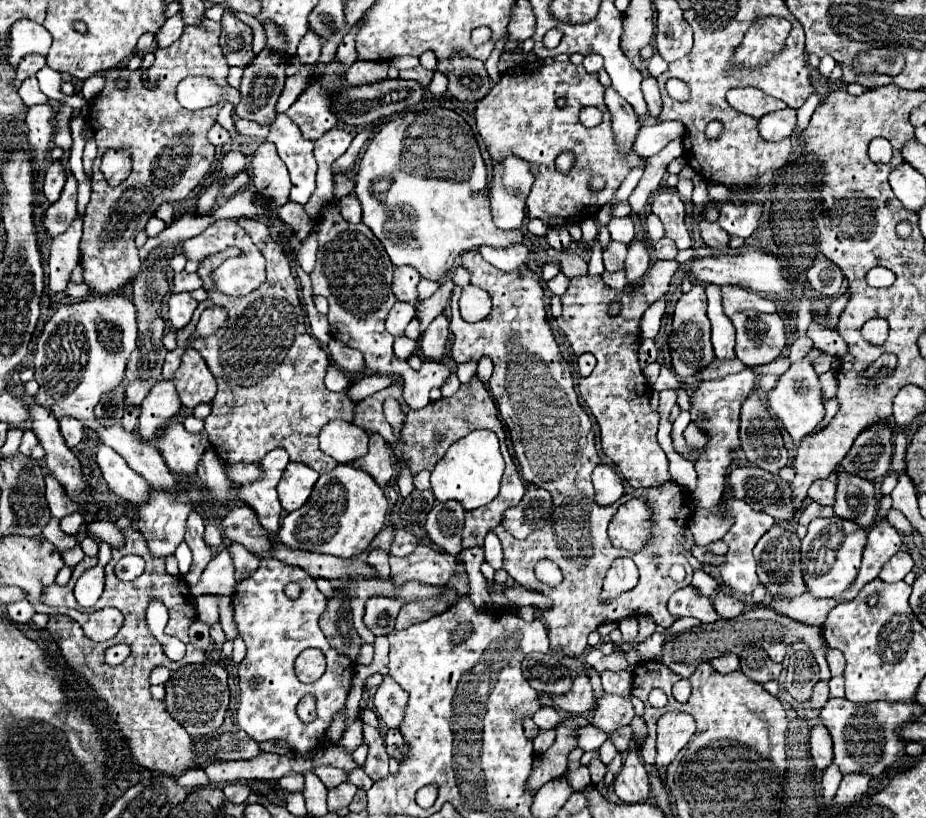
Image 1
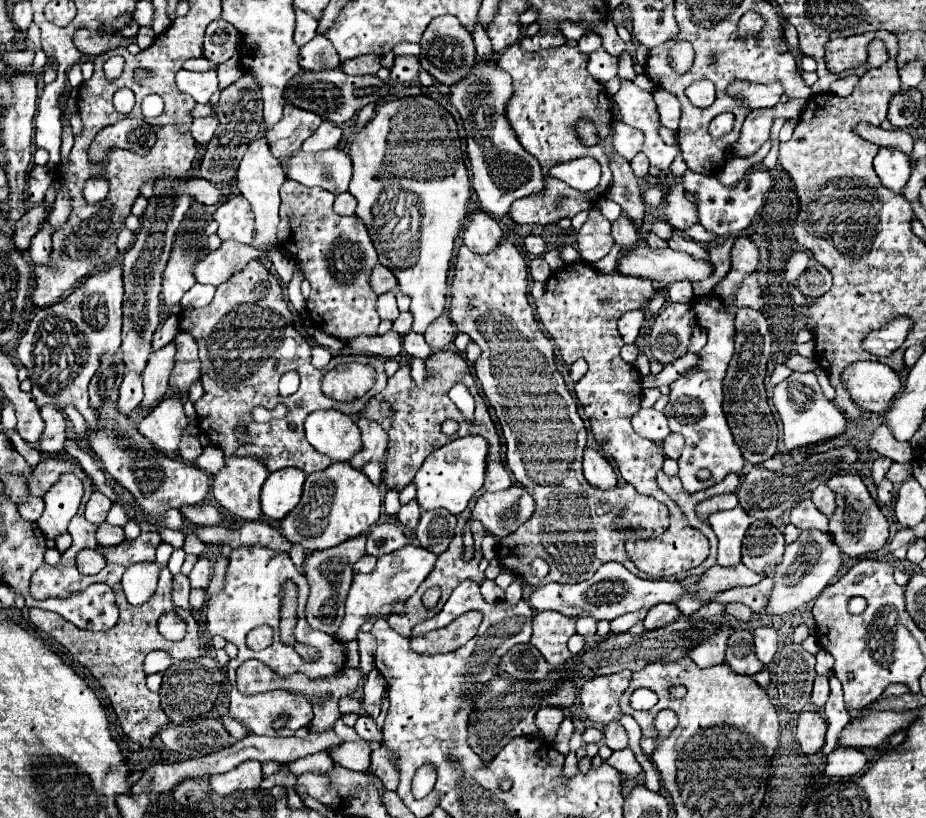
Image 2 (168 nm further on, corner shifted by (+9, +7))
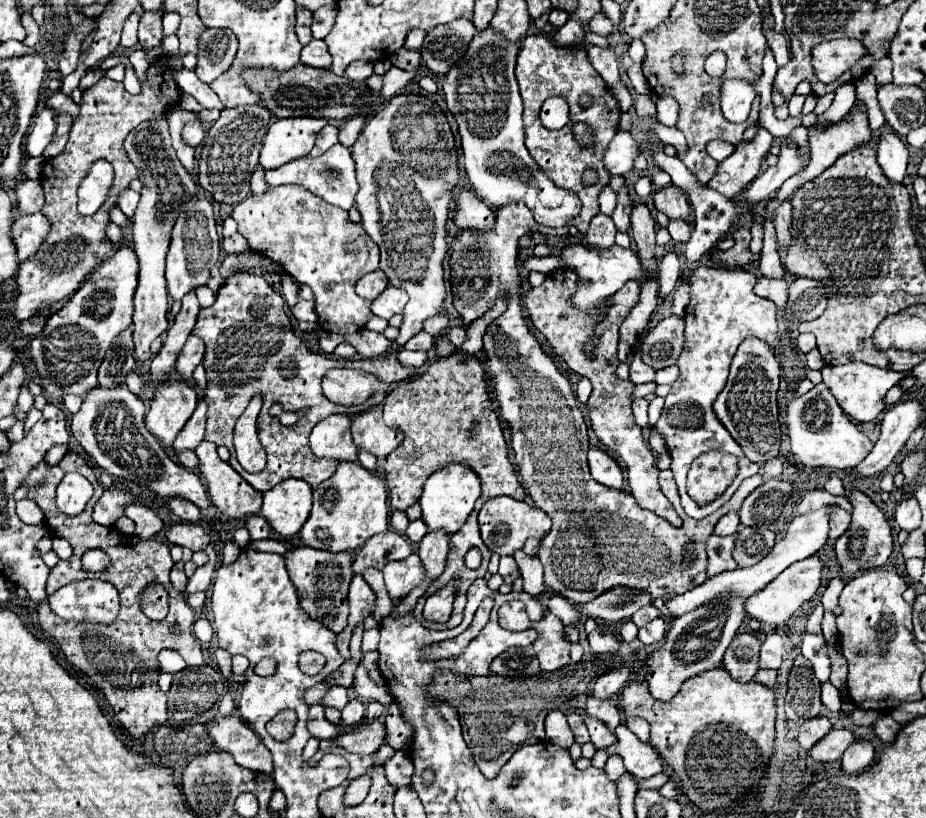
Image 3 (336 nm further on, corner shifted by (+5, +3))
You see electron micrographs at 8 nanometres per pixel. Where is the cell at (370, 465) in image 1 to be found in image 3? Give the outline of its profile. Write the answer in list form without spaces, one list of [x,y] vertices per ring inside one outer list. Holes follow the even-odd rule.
[[[382,404],[358,414],[352,420],[352,436],[358,448],[364,448],[376,458],[386,458],[404,438],[398,430],[384,424]]]

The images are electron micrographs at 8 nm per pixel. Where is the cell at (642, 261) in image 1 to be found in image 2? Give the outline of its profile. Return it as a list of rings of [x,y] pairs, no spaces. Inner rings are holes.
[[[620,214],[618,220],[612,222],[612,236],[616,240],[616,244],[620,244],[622,250],[630,250],[638,244],[638,230],[632,224],[632,220],[626,214]]]

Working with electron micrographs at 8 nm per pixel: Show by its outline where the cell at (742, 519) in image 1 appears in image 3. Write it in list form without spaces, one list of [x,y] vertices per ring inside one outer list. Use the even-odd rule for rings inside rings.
[[[712,534],[708,538],[708,576],[714,576],[724,570],[734,570],[738,566],[732,558],[736,536],[738,534],[730,534],[730,536]]]

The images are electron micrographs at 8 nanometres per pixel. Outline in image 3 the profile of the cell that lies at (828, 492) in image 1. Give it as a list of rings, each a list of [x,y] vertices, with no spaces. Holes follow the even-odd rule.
[[[832,506],[830,512],[830,540],[836,540],[838,536],[842,536],[846,532],[846,528],[850,526],[850,512],[842,510],[840,506]]]

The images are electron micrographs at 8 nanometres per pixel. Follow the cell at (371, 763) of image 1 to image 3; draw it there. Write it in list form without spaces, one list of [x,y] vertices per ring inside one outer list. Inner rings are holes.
[[[396,750],[394,756],[384,762],[384,772],[386,772],[388,782],[390,782],[394,788],[408,786],[408,784],[410,784],[410,776],[412,776],[412,772],[414,772],[410,754],[408,754],[406,750]]]

